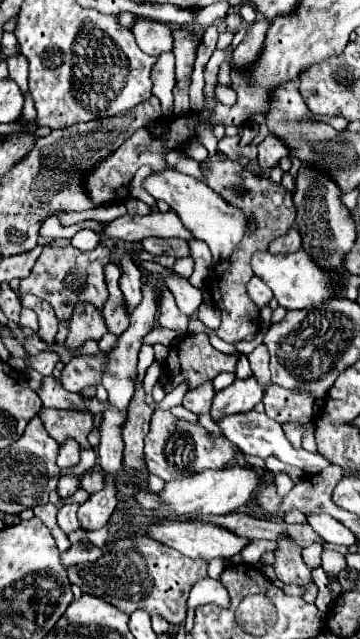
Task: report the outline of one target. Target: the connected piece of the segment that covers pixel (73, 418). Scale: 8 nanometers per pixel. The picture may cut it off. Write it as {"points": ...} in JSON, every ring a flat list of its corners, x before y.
{"points":[[42,409,40,419,44,421,46,431,58,441,64,443,68,437,76,439,82,449,88,449,90,443,86,435,94,429,94,419,90,413,80,411,58,411,58,409]]}

